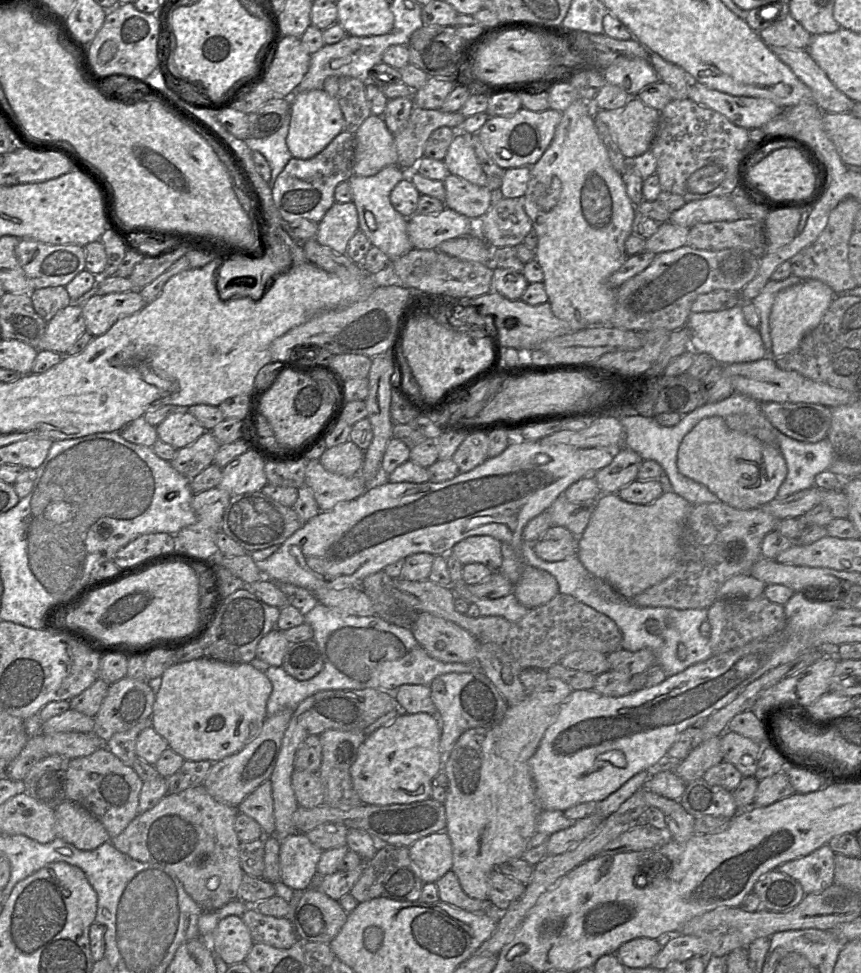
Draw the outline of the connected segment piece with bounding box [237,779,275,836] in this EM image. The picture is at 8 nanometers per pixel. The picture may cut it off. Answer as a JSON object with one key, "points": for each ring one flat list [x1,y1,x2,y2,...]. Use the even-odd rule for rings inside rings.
{"points":[[264,781,250,793,238,806,238,813,253,818,262,828,264,836,273,836,275,830,272,785]]}

